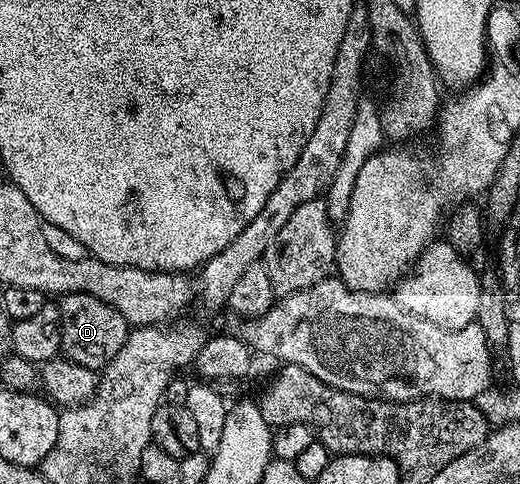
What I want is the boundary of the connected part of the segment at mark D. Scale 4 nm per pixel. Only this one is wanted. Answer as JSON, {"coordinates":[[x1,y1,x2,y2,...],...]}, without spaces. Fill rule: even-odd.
{"coordinates":[[69,293,58,300,57,306,61,313,62,354,77,365,102,369,118,353,121,345,125,345,129,324,113,305,105,305,105,301,97,301,97,297,89,293]]}

